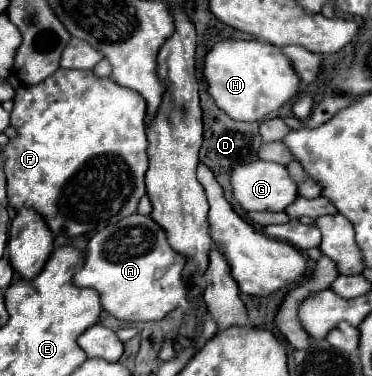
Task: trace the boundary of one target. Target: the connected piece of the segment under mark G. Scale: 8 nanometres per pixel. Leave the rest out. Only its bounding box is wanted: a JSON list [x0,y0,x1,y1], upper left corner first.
[232,160,298,212]

